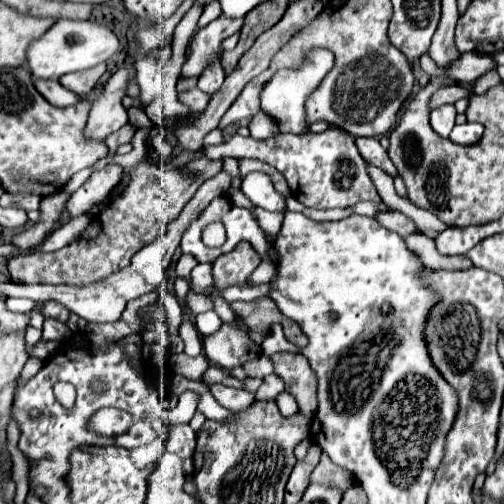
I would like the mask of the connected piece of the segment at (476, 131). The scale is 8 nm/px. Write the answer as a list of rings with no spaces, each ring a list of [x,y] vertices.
[[[465,123],[465,125],[455,125],[449,139],[459,145],[471,145],[471,143],[477,143],[481,135],[483,135],[481,123]]]

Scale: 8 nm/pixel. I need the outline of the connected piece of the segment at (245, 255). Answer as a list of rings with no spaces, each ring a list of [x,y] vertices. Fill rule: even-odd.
[[[241,241],[237,247],[229,253],[223,253],[213,263],[213,281],[219,291],[239,285],[239,287],[251,287],[249,277],[255,271],[255,267],[261,263],[259,253],[253,249],[251,243]]]

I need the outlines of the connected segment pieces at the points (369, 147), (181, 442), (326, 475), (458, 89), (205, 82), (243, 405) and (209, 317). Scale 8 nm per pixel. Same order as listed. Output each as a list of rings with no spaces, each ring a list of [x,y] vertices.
[[[359,137],[359,139],[355,139],[355,143],[359,145],[359,153],[365,157],[367,163],[371,163],[371,165],[383,169],[383,171],[389,173],[389,175],[397,175],[397,169],[395,169],[395,165],[391,163],[387,151],[381,147],[379,139]]]
[[[175,425],[165,441],[165,451],[175,453],[182,459],[192,458],[196,447],[197,435],[189,425]]]
[[[323,453],[319,465],[313,471],[311,483],[325,483],[325,485],[335,485],[339,489],[347,489],[347,485],[353,485],[355,479],[353,479],[353,475],[349,475],[349,471],[339,469],[339,465],[335,465],[327,457],[327,453]]]
[[[451,85],[451,87],[441,87],[439,91],[435,91],[431,95],[431,109],[437,109],[441,105],[447,105],[447,103],[455,103],[457,99],[461,97],[469,97],[471,91],[467,87],[461,87],[461,85]]]
[[[217,57],[217,59],[215,59],[213,63],[209,63],[209,65],[205,67],[205,71],[201,73],[197,87],[199,87],[201,91],[213,95],[213,93],[221,87],[223,79],[225,79],[225,73],[223,73],[223,69],[221,69],[221,61],[219,61],[219,57]]]
[[[221,383],[211,385],[211,393],[219,401],[219,405],[223,405],[225,409],[231,409],[231,411],[243,411],[255,401],[253,393],[249,393],[245,389],[233,389],[233,387],[227,387]]]
[[[207,311],[207,313],[201,313],[195,317],[195,325],[197,325],[197,331],[205,337],[211,333],[217,333],[219,327],[223,325],[223,321],[219,319],[219,315],[215,311]]]

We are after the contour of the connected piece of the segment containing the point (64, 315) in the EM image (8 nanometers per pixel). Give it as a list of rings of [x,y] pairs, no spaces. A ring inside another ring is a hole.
[[[47,301],[45,309],[43,309],[43,315],[45,315],[45,317],[59,319],[61,323],[67,323],[67,319],[69,319],[69,309],[67,309],[65,305],[61,305],[59,301]]]

